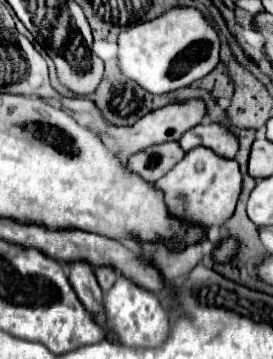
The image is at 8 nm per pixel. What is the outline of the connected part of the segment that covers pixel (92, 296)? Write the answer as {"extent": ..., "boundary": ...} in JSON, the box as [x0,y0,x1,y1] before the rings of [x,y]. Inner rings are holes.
{"extent":[67,259,105,323],"boundary":[[[75,259],[75,261],[67,263],[67,277],[69,277],[69,283],[75,289],[77,297],[81,299],[81,303],[85,303],[85,309],[91,309],[93,315],[97,315],[97,319],[101,319],[101,323],[105,323],[105,315],[101,315],[103,291],[95,279],[93,267],[89,267],[87,261]]]}

